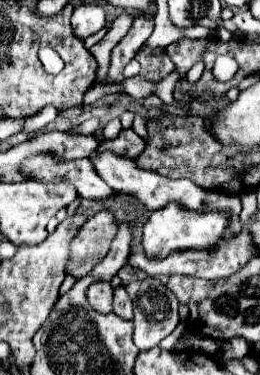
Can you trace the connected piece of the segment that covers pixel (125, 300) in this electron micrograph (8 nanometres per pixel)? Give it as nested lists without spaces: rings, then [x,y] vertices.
[[[117,288],[115,290],[115,298],[113,298],[113,312],[125,320],[133,320],[133,304],[125,292],[125,288]]]

